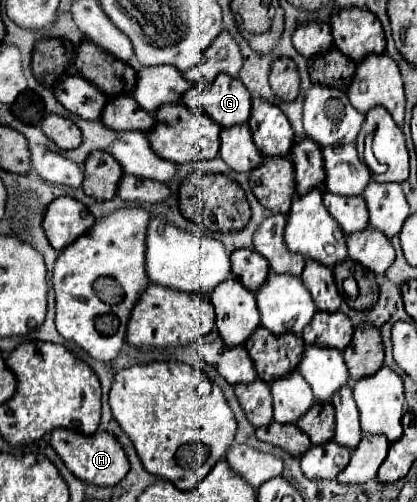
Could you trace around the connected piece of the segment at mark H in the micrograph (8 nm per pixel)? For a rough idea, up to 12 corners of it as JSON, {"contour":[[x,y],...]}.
{"contour":[[56,428],[50,442],[80,480],[118,484],[130,468],[110,432]]}

